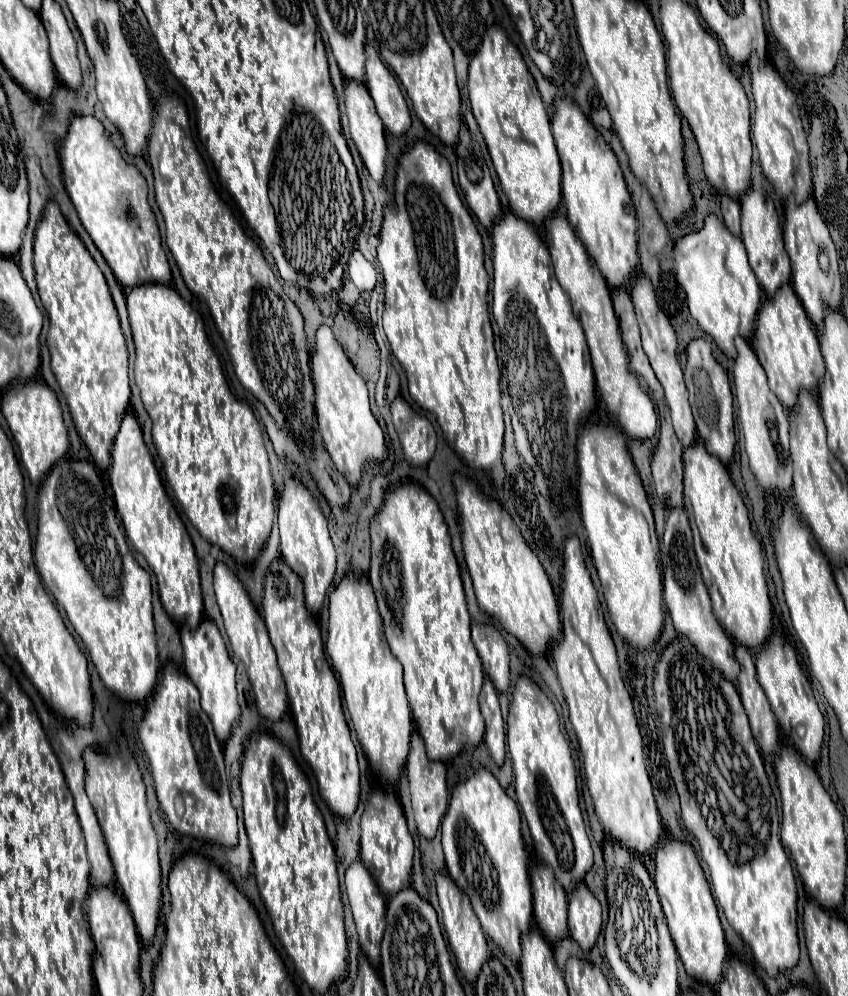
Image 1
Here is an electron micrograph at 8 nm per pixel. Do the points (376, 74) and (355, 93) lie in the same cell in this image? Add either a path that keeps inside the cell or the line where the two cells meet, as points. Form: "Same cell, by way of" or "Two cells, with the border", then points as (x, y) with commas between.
Two cells, with the border (365, 83), (367, 91), (370, 93), (371, 99), (374, 101), (376, 110), (378, 111), (380, 118), (382, 119), (385, 128), (385, 133), (387, 134)

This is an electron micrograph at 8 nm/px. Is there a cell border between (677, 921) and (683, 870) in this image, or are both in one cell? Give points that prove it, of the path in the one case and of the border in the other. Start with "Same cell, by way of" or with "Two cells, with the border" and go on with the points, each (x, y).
Same cell, by way of (679, 896)

